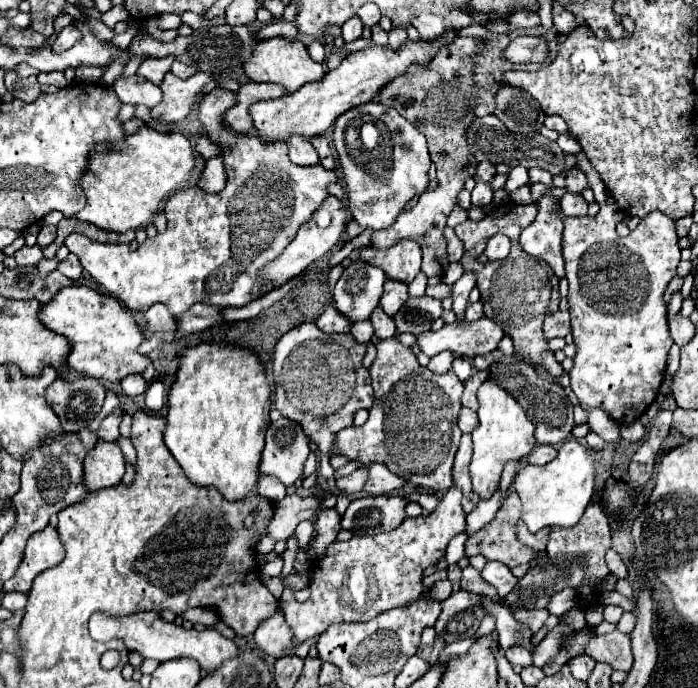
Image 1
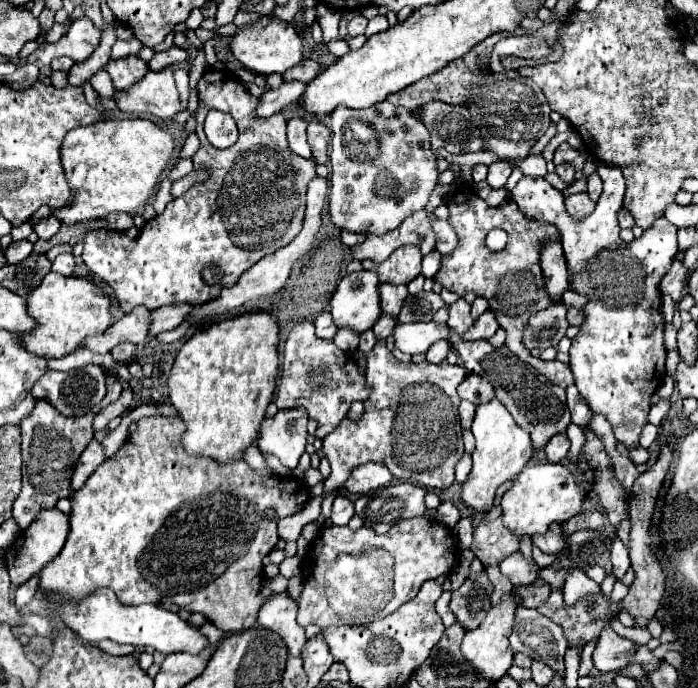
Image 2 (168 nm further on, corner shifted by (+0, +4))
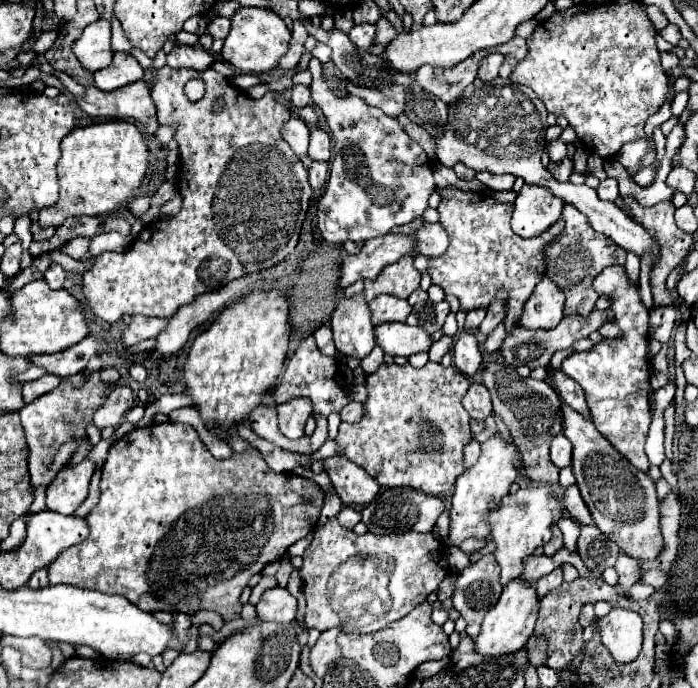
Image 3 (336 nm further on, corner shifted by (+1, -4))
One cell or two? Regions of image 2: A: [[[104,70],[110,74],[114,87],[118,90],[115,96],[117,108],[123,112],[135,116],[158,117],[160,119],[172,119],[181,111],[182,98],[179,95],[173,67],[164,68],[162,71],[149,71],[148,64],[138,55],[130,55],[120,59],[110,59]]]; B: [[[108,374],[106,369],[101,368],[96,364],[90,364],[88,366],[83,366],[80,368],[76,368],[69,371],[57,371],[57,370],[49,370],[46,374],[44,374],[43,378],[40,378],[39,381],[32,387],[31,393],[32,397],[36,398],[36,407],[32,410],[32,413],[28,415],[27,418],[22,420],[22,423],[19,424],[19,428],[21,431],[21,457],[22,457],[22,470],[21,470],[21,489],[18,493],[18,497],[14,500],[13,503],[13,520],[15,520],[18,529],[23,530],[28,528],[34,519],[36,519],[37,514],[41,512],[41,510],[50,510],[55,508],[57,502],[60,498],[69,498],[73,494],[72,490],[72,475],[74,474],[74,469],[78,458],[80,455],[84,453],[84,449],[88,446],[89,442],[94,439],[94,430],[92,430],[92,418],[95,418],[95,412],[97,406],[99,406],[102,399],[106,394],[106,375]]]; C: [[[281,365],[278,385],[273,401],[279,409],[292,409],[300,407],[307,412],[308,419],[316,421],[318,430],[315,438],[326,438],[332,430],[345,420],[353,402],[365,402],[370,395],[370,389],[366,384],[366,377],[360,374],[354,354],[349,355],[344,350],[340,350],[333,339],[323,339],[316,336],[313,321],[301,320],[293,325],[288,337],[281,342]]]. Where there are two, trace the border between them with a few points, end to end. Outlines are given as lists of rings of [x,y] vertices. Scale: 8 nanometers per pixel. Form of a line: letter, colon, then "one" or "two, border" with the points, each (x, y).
A: two, border (149, 73), (128, 89), (119, 91)
B: two, border (36, 401), (42, 399), (66, 416), (93, 412)
C: one

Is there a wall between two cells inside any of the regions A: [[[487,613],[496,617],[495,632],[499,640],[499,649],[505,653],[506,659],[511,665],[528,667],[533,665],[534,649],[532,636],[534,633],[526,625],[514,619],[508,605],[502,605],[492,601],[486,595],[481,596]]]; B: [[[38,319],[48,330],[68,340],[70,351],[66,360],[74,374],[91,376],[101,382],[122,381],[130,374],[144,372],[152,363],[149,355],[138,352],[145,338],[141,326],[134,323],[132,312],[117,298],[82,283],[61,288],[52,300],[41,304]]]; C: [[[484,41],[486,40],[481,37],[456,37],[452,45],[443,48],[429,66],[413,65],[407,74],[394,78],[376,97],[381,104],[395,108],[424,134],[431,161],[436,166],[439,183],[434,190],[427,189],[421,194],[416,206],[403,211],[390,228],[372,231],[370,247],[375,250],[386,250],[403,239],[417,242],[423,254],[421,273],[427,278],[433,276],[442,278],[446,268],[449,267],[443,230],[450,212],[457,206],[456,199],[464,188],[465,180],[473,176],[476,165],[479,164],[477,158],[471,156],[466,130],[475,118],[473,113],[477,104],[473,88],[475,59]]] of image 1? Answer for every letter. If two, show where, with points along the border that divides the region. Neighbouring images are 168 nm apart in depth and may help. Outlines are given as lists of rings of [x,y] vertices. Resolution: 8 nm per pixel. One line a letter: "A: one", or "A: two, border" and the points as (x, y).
A: two, border (531, 650), (523, 645), (513, 645), (503, 651)
B: one
C: one

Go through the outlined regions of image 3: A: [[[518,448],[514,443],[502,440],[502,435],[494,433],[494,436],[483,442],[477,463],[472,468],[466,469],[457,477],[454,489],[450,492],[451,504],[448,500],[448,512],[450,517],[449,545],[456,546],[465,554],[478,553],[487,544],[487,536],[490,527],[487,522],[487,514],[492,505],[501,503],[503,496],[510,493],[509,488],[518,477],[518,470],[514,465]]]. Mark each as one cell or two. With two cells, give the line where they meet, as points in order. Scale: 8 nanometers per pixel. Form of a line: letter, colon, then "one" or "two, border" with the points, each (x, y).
A: two, border (485, 539), (478, 540), (474, 537), (468, 537), (457, 546)

